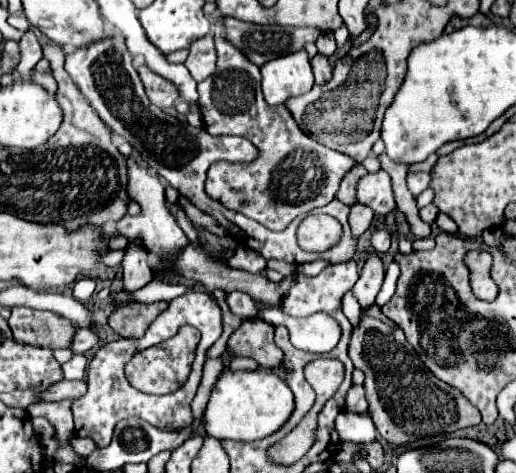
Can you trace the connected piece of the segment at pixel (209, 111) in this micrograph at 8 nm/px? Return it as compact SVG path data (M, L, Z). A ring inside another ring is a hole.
M216 17L214 23L214 41L218 51L216 73L198 83L198 105L204 115L206 131L212 135L240 135L254 143L258 149L254 175L238 175L236 211L260 221L272 231L282 231L298 215L306 215L312 209L330 203L340 189L340 181L356 165L356 161L344 153L326 149L318 141L304 135L284 105L270 107L264 101L260 89L260 67L246 59L240 49L230 45L226 37L222 37L222 17ZM306 161L312 161L314 169L306 169ZM276 167L280 167L280 171L276 171ZM282 195L304 197L304 201L282 201Z

